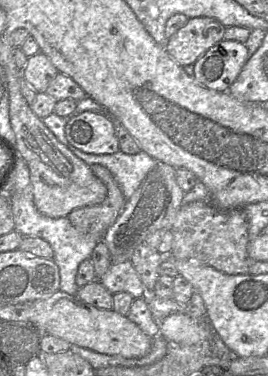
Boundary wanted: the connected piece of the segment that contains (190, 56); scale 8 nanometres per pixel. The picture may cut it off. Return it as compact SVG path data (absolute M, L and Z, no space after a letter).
M210 17L189 19L165 44L169 56L181 67L195 64L214 45L224 40L226 27Z

